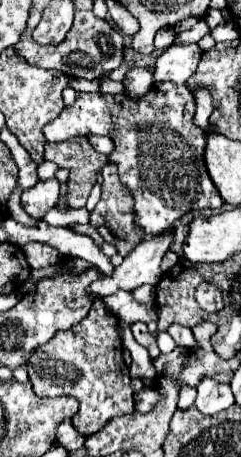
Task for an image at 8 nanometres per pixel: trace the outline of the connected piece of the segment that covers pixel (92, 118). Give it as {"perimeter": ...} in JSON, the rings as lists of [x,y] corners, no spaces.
{"perimeter":[[[161,82],[155,84],[143,98],[131,98],[129,94],[117,94],[117,96],[105,96],[99,92],[77,92],[77,100],[73,106],[65,108],[59,118],[43,128],[43,134],[47,142],[63,142],[75,136],[109,136],[115,142],[115,152],[111,154],[111,160],[119,166],[119,176],[127,186],[131,186],[131,192],[135,194],[135,214],[139,226],[143,226],[147,236],[155,236],[167,228],[173,226],[183,214],[191,210],[201,208],[221,208],[223,198],[219,198],[219,192],[215,184],[211,182],[205,166],[205,142],[207,134],[193,122],[195,116],[195,102],[189,92],[189,88],[173,84],[173,82]]]}

